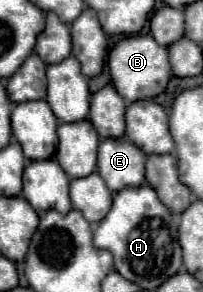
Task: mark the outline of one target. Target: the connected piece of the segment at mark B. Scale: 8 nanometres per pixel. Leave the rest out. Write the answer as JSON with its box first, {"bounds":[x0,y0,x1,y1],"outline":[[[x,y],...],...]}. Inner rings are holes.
{"bounds":[107,35,171,103],"outline":[[[131,35],[131,37],[121,39],[109,51],[107,65],[109,65],[111,81],[117,89],[117,93],[121,93],[121,97],[127,99],[129,103],[139,101],[139,99],[151,99],[159,93],[163,93],[167,87],[167,81],[171,77],[167,49],[161,49],[161,45],[157,45],[157,41],[153,41],[153,37],[149,37],[149,35]]]}

